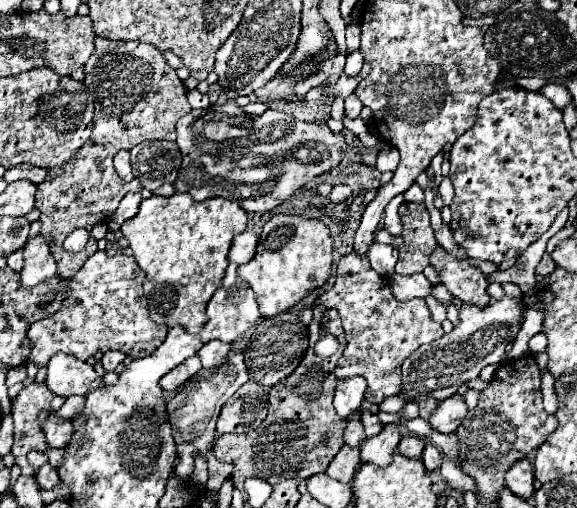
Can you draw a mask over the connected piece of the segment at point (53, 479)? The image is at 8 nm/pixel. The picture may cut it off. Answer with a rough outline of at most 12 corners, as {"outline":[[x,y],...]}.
{"outline":[[44,464],[36,474],[40,490],[52,490],[60,482],[58,472]]}

